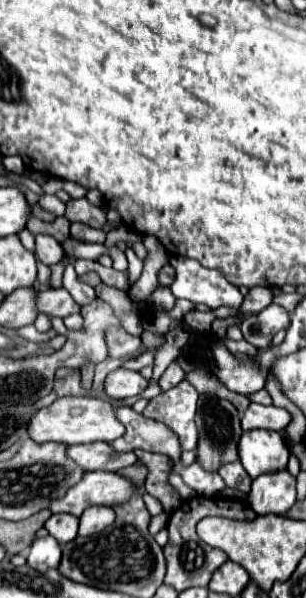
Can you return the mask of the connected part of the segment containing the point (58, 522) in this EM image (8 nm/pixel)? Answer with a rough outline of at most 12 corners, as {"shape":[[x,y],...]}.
{"shape":[[53,514],[45,528],[59,544],[77,536],[79,518]]}

